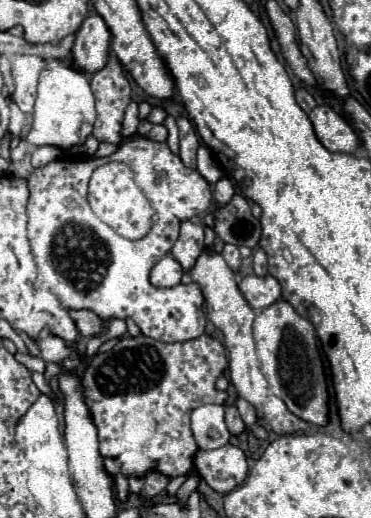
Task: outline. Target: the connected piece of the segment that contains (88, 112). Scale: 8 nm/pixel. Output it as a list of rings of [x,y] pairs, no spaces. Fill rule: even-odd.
[[[50,60],[40,72],[38,96],[34,104],[34,124],[26,140],[34,146],[56,146],[70,148],[82,144],[90,134],[96,120],[94,94],[90,90],[90,80],[84,70],[74,68],[64,60]]]

